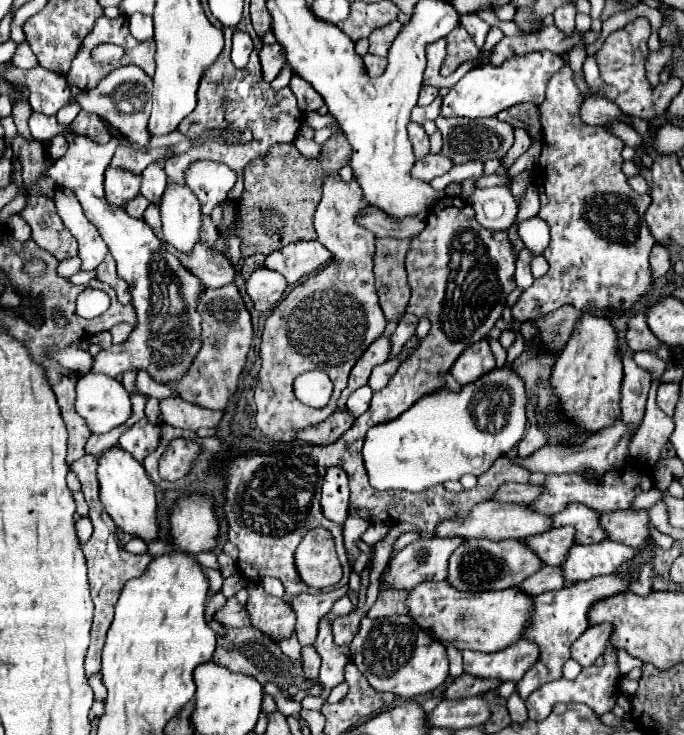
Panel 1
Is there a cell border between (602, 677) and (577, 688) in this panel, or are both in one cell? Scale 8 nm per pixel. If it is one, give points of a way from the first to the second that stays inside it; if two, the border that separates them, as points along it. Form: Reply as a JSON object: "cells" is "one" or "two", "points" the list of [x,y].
{"cells":"one","points":[[589,682]]}

